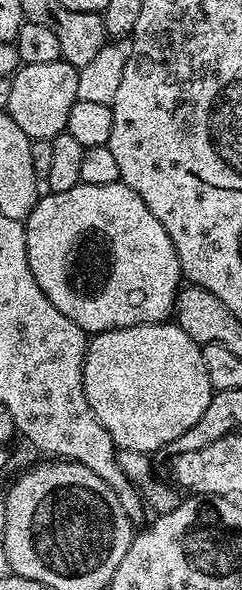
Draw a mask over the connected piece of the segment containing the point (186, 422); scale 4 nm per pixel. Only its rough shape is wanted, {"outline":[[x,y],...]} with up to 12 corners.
{"outline":[[176,323],[89,338],[84,395],[118,449],[154,455],[215,389]]}

